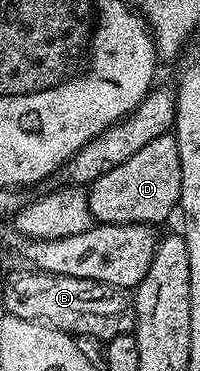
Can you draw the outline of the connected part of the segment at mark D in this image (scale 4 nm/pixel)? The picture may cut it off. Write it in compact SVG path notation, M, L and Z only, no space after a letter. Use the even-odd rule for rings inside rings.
M168 132L149 140L141 152L133 152L125 164L109 168L105 176L90 183L86 191L92 219L109 226L145 222L160 224L171 213L176 213L181 196L181 156L174 133Z

